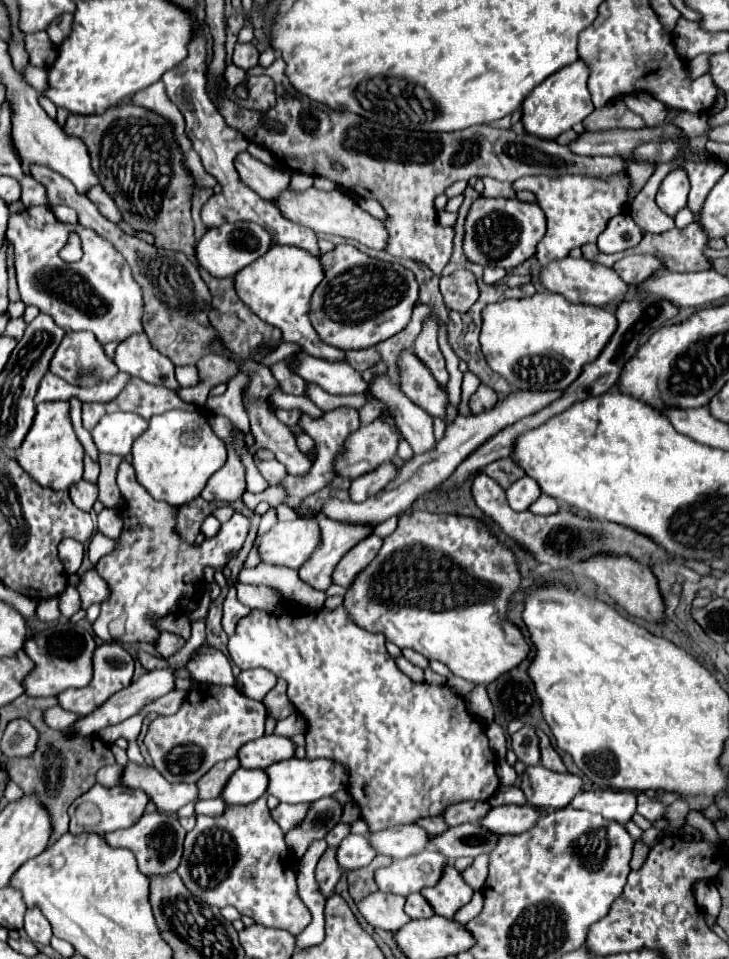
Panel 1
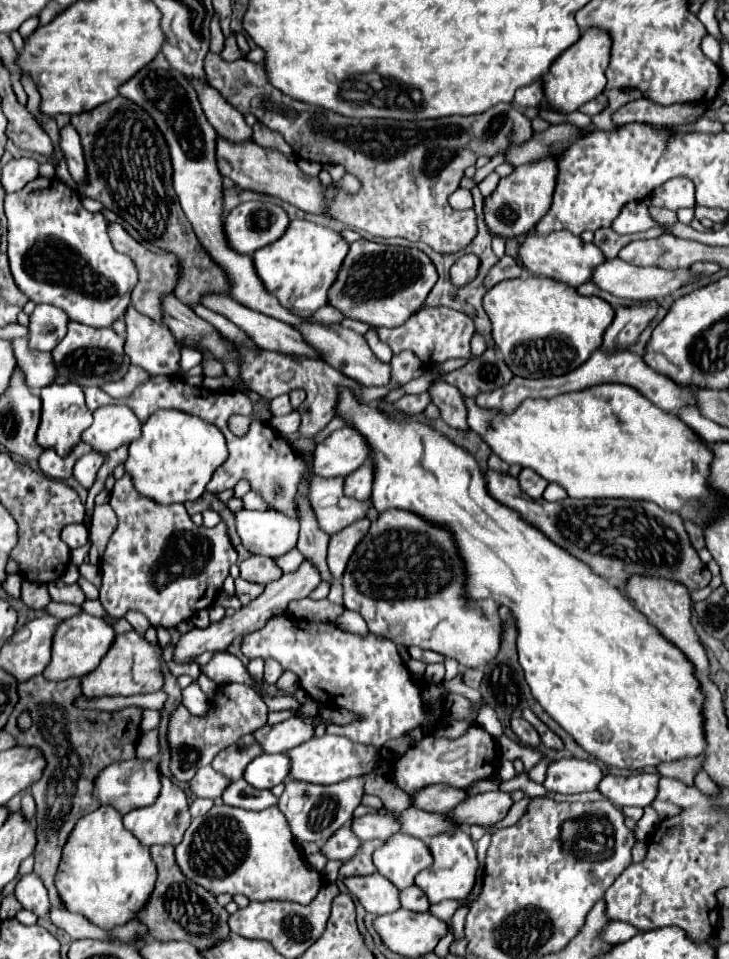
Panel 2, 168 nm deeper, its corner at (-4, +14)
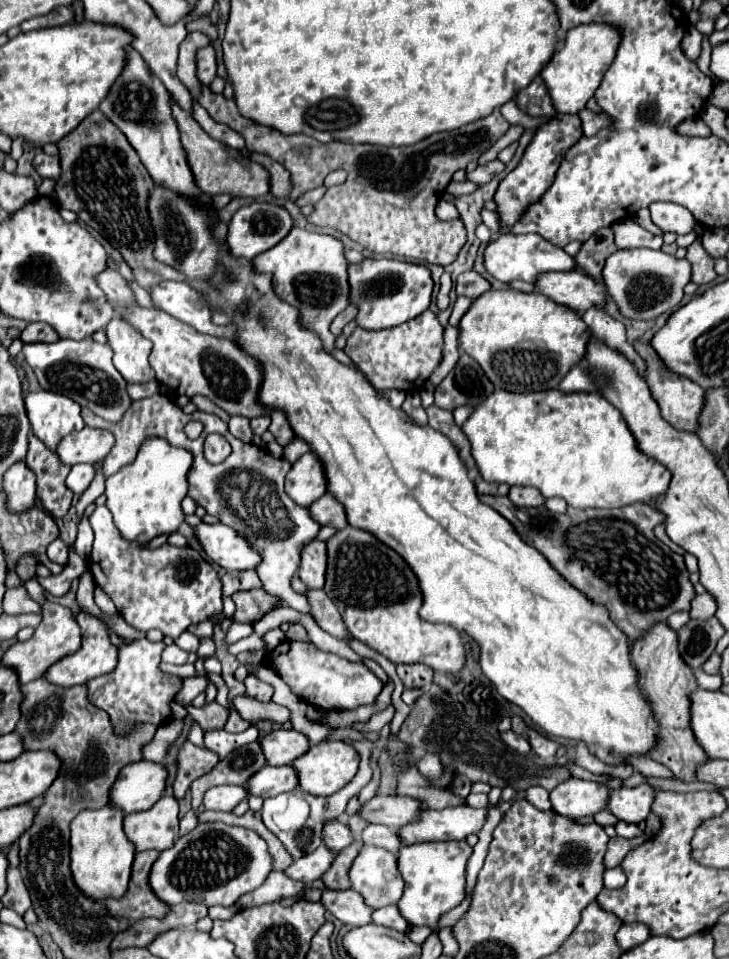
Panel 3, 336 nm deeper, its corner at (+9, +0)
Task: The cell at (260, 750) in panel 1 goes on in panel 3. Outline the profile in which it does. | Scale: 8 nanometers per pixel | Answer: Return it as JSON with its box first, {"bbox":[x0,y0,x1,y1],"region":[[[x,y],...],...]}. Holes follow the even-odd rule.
{"bbox":[261,730,309,766],"region":[[[273,730],[261,738],[261,748],[269,766],[291,764],[309,750],[309,740],[295,730]]]}

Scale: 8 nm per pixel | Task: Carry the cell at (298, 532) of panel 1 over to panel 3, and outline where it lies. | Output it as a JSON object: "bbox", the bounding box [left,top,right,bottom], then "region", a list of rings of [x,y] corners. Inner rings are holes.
{"bbox":[195,524,261,570],"region":[[[199,524],[195,528],[205,552],[227,570],[251,570],[261,562],[261,554],[243,536],[225,524]]]}

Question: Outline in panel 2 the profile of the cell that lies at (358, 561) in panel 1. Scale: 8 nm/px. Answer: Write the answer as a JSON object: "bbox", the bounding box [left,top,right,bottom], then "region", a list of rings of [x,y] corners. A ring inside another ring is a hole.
{"bbox":[328,520,370,580],"region":[[[356,520],[352,522],[350,526],[346,526],[344,530],[336,532],[330,536],[330,542],[328,542],[328,566],[330,566],[330,572],[334,574],[336,580],[342,578],[344,574],[344,568],[346,568],[346,562],[358,542],[358,538],[362,538],[362,534],[366,534],[370,526],[370,520]]]}

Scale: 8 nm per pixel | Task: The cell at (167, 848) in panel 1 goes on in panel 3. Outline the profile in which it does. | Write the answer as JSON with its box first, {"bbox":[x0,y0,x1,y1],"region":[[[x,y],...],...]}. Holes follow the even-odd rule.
{"bbox":[123,796,179,850],"region":[[[163,796],[153,808],[129,814],[123,820],[127,838],[135,850],[167,850],[179,832],[179,806],[173,796]]]}

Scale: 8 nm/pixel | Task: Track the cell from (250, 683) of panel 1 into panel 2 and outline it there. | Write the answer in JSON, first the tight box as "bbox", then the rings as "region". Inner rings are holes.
{"bbox":[264,658,284,684],"region":[[[272,658],[266,660],[266,666],[264,666],[264,680],[266,680],[266,682],[272,682],[272,684],[274,684],[274,682],[282,676],[282,672],[284,672],[284,670],[282,670],[282,666],[280,666],[278,662],[274,662]]]}

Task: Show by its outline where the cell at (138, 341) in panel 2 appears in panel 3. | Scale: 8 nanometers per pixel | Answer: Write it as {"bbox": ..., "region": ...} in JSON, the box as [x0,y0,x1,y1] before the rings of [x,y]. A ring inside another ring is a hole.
{"bbox":[107,318,155,382],"region":[[[113,318],[107,324],[109,346],[113,348],[115,368],[127,382],[147,382],[155,380],[153,368],[149,364],[151,342],[143,338],[129,322]]]}

